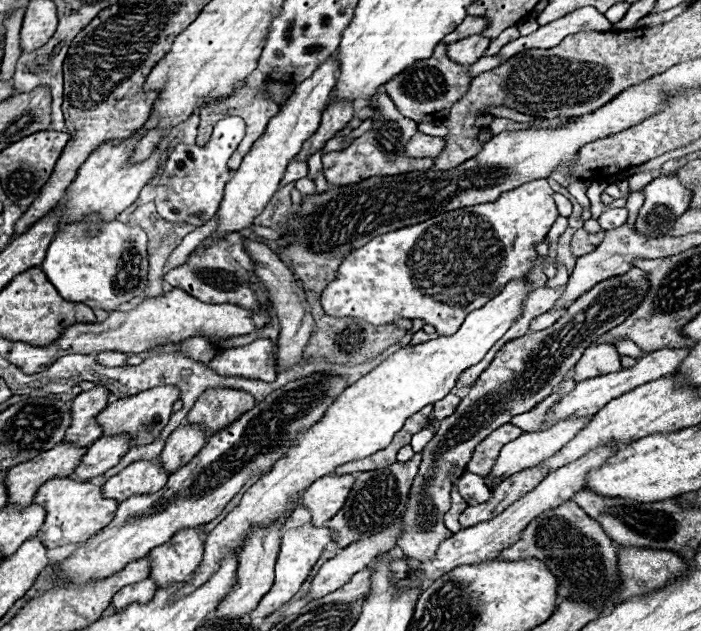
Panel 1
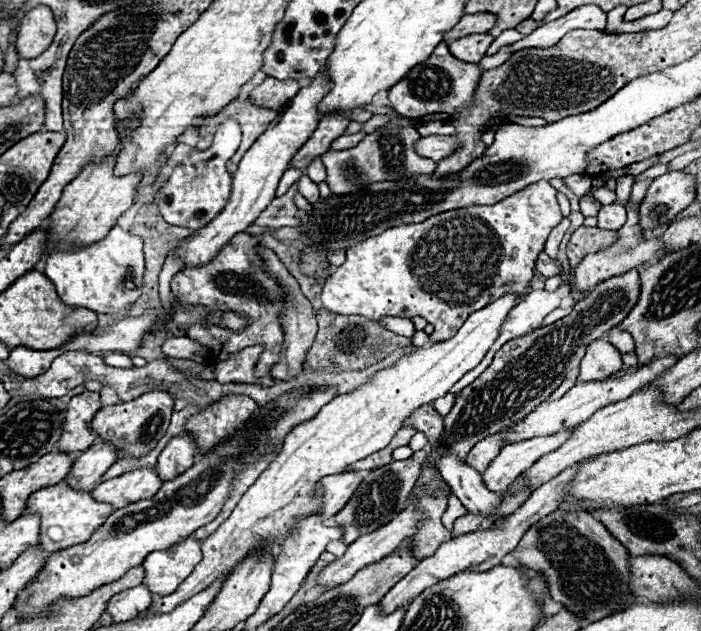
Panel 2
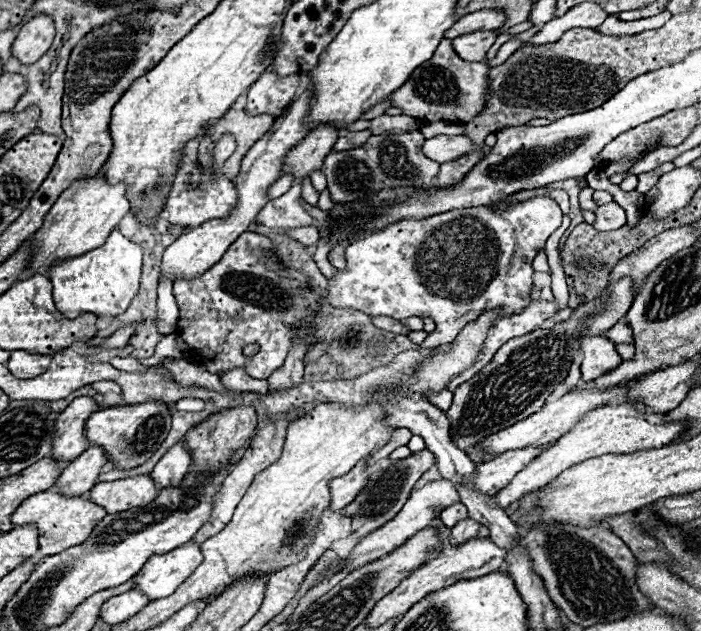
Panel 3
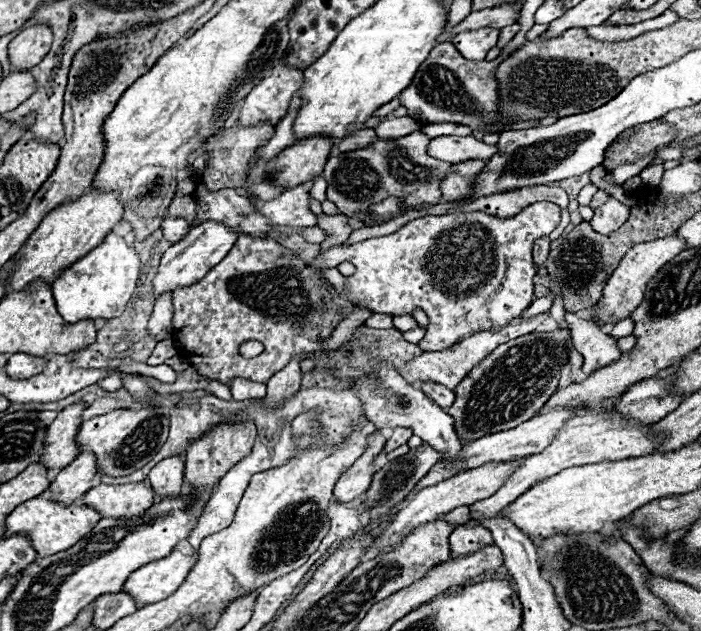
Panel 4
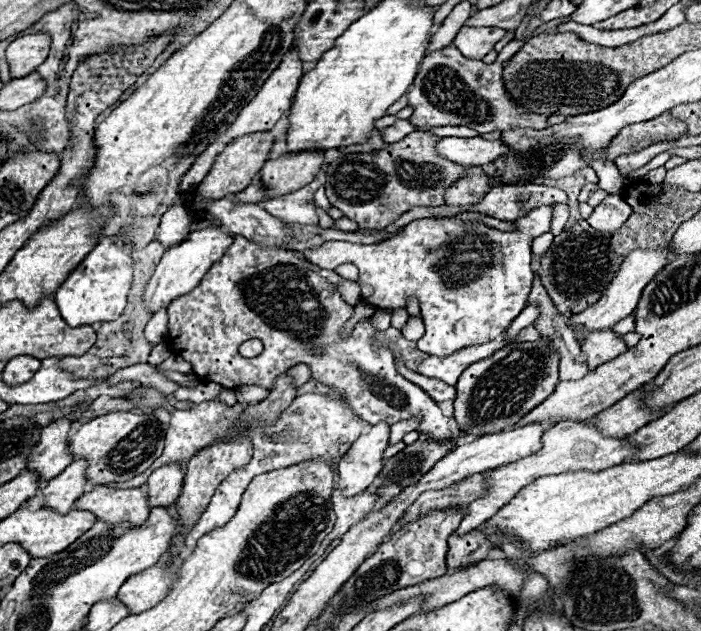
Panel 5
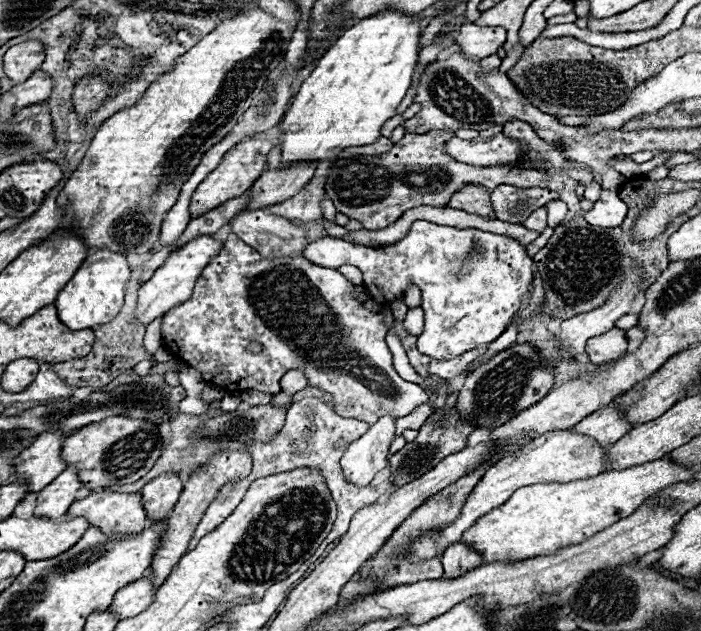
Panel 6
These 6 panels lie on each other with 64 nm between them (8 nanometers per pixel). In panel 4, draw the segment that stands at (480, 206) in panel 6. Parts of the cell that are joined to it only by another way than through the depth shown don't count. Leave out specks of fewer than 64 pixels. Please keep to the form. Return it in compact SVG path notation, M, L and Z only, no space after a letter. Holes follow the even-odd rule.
M466 160L460 164L452 164L448 176L440 182L442 198L446 202L452 202L452 200L460 200L462 196L468 196L470 194L468 188L472 188L474 176L480 168L484 168L484 162L480 160Z

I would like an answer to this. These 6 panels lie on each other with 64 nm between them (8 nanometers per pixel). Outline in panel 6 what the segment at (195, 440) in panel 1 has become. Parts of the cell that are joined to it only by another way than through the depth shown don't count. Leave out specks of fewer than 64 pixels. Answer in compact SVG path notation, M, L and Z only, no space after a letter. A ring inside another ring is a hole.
M164 472L152 478L142 488L142 502L148 518L152 520L168 518L168 512L174 508L180 492L182 492L182 480L178 474Z

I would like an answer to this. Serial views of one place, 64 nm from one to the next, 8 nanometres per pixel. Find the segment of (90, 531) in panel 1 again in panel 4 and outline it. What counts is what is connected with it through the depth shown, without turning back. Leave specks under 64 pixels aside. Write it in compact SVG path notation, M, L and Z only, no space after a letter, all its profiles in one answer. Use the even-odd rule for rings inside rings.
M36 496L36 498L30 498L30 500L22 502L6 518L6 534L4 536L24 532L32 540L32 546L38 552L38 556L52 556L52 554L56 554L60 550L68 550L72 544L82 540L98 524L100 518L102 518L100 512L96 512L94 508L88 508L86 504L72 502L70 506L64 506L64 504L60 504L60 502L52 500L52 498Z

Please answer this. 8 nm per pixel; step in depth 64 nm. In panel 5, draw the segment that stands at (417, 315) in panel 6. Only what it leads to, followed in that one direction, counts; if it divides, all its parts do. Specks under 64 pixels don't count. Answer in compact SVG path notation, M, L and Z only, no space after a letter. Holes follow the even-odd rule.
M410 318L406 322L406 326L402 328L402 334L406 340L412 340L412 342L418 342L420 336L424 336L424 324L422 324L422 318Z

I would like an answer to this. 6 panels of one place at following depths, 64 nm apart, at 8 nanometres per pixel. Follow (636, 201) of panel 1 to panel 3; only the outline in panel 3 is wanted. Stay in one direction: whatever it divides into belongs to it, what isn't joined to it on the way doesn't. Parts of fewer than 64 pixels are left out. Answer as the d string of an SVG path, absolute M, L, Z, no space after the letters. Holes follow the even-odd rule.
M644 172L644 174L640 174L640 176L638 176L636 192L646 194L646 192L656 184L656 180L658 180L658 178L660 178L660 176L658 176L658 174L654 174L654 172Z

